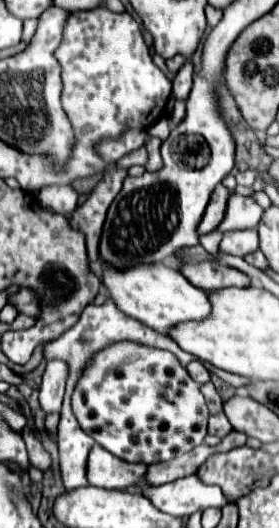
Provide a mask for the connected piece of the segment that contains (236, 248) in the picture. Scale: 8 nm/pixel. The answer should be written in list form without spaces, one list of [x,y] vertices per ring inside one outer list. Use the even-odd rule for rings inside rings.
[[[247,229],[247,231],[227,231],[219,243],[219,253],[227,255],[237,255],[245,257],[247,253],[253,253],[259,249],[259,239],[257,239],[257,229]]]

